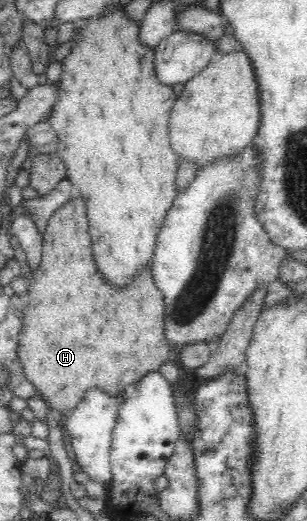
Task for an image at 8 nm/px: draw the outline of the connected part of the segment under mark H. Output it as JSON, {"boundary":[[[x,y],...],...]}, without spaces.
{"boundary":[[[77,192],[72,194],[71,198],[60,208],[54,212],[47,223],[47,228],[42,240],[42,259],[38,268],[32,271],[33,282],[29,285],[28,294],[24,298],[26,307],[23,310],[20,333],[18,337],[17,354],[20,363],[22,364],[22,371],[26,376],[26,380],[36,388],[36,395],[40,395],[41,399],[46,403],[50,410],[57,411],[60,415],[68,414],[68,411],[73,410],[78,403],[83,400],[85,393],[92,388],[102,389],[106,396],[114,397],[120,394],[124,395],[129,392],[137,381],[140,381],[147,373],[159,371],[161,365],[168,360],[174,358],[172,345],[165,336],[164,329],[164,300],[162,299],[162,292],[158,291],[152,278],[151,268],[146,268],[140,272],[136,281],[128,287],[128,289],[116,289],[110,287],[102,275],[98,273],[94,259],[92,259],[92,245],[89,234],[88,220],[86,217],[86,206],[82,196]]]}

